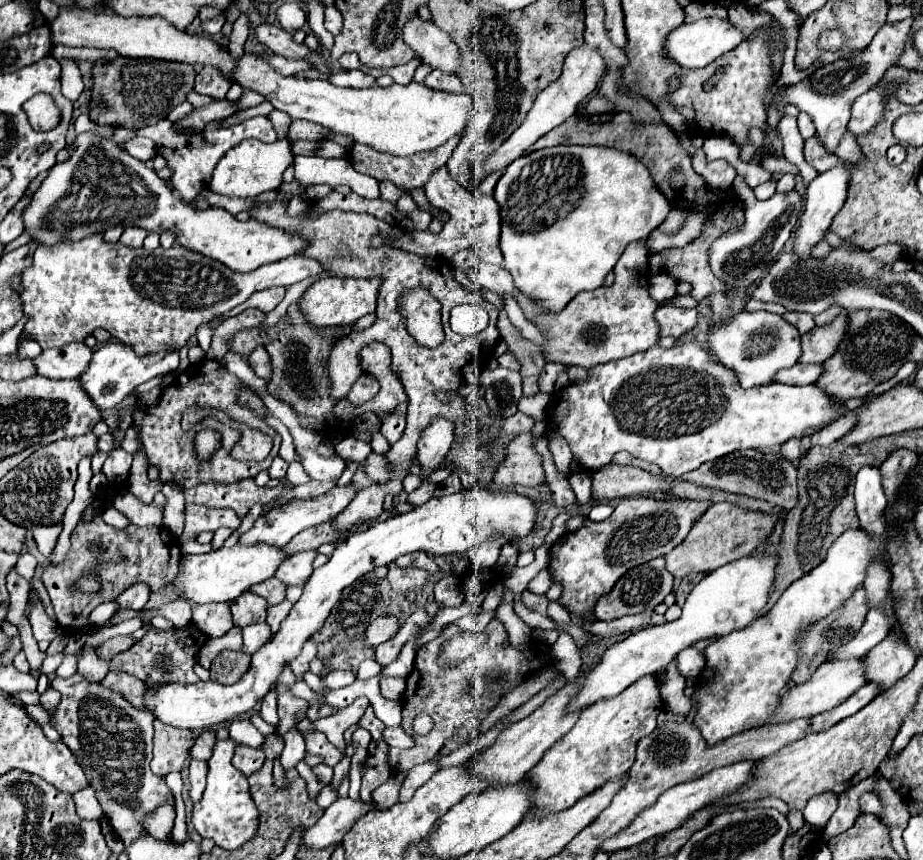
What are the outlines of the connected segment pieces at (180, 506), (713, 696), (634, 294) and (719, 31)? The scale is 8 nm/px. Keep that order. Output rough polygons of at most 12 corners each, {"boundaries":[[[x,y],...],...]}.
{"boundaries":[[[163,483],[163,527],[179,537],[185,525],[183,489]],[[845,531],[767,615],[705,649],[693,723],[709,745],[771,721],[797,641],[865,579]],[[629,245],[609,287],[543,313],[507,269],[471,277],[511,293],[549,339],[547,361],[595,367],[657,345],[649,249]],[[727,19],[679,25],[663,51],[681,69],[701,69],[743,37]]]}

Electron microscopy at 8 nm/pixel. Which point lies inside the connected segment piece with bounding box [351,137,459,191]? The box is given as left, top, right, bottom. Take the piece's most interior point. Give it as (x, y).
(409, 172)

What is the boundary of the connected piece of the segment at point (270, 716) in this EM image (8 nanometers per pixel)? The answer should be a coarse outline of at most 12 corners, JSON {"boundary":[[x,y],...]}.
{"boundary":[[277,686],[263,697],[261,719],[275,729],[277,715]]}

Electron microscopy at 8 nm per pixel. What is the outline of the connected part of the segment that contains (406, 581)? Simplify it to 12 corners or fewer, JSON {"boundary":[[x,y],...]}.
{"boundary":[[387,565],[387,579],[397,593],[415,591],[429,581],[417,567]]}

